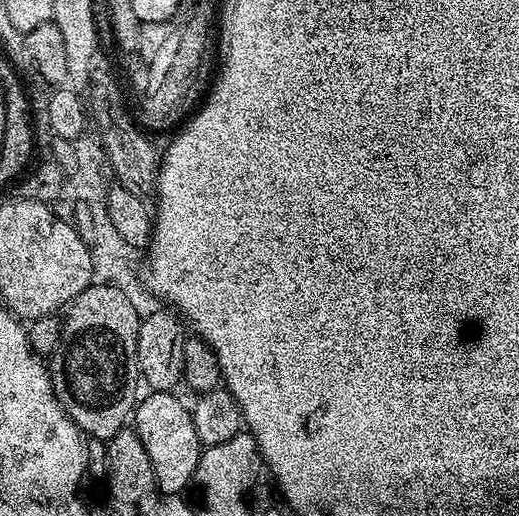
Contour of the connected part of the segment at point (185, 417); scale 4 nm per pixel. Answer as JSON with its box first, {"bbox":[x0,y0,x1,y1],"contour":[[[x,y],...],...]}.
{"bbox":[132,392,203,494],"contour":[[[147,392],[147,397],[143,396],[137,402],[132,414],[132,428],[140,435],[140,443],[144,443],[144,451],[148,451],[148,459],[152,459],[152,471],[156,471],[159,490],[163,494],[182,493],[191,488],[194,480],[194,472],[198,466],[198,460],[202,454],[203,446],[196,435],[196,427],[193,426],[193,415],[191,410],[186,407],[180,398],[174,397],[173,392],[156,393]]]}

